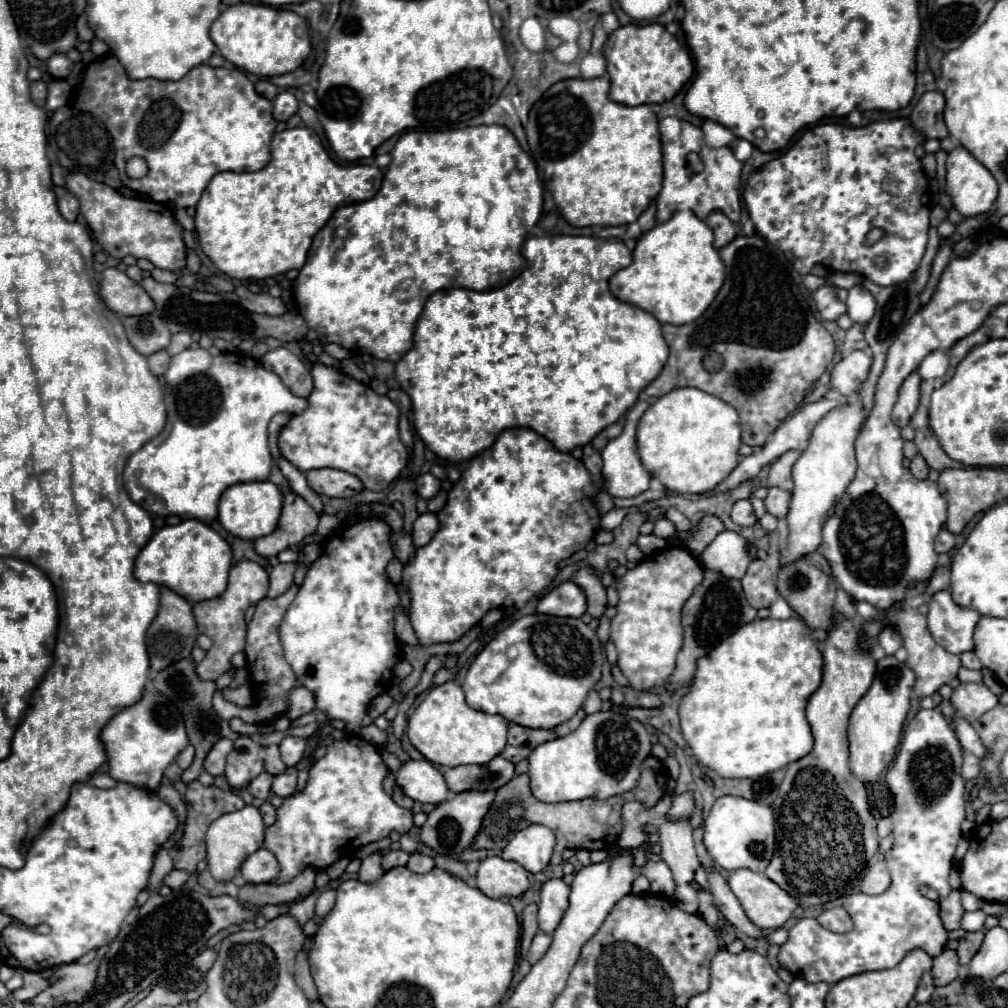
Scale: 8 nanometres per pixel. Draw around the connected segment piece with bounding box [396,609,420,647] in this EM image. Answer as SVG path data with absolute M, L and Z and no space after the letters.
M402 609L396 611L396 635L398 635L400 643L404 643L404 645L412 645L412 647L414 645L420 645L416 633L414 633L414 629L412 629L412 625L410 625L410 621L404 615Z

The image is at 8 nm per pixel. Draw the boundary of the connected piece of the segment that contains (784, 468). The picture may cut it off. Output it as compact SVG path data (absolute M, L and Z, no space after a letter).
M788 451L782 457L778 457L770 465L768 475L768 487L782 487L786 491L792 491L792 465L800 457L800 451Z

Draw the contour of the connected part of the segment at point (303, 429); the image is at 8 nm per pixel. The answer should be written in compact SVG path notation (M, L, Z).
M314 363L312 377L314 391L308 397L306 411L292 417L280 429L278 447L282 457L302 473L334 467L356 475L370 491L388 489L406 467L408 459L406 447L398 435L398 405L336 367Z

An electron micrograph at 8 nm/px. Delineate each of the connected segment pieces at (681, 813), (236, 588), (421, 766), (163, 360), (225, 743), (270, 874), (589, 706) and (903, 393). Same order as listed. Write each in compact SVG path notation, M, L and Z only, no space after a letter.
M682 793L682 795L674 795L672 797L672 809L670 809L670 817L672 819L680 819L680 817L690 817L694 809L694 797L692 793Z
M244 559L244 561L238 561L236 565L232 565L228 589L224 591L224 595L220 595L216 599L200 601L194 605L198 631L212 639L212 649L206 653L206 657L196 667L196 673L202 679L218 679L224 671L230 669L232 655L244 649L244 639L246 639L244 613L250 605L256 605L260 599L264 599L266 591L268 591L268 573L258 563Z
M426 759L404 763L396 775L396 783L418 803L442 803L448 797L448 785L442 773Z
M158 351L148 357L148 367L154 375L164 375L168 369L168 363L170 363L170 355L166 351Z
M220 739L220 741L212 747L212 751L208 753L208 757L204 759L204 769L206 769L210 775L214 775L214 777L224 775L226 755L228 755L230 749L232 749L232 741L230 741L230 739Z
M262 847L242 863L240 873L248 883L272 883L280 873L280 863L272 851Z
M590 691L582 707L586 713L596 713L596 711L600 711L600 705L602 705L602 699L600 699L598 691Z
M914 371L912 375L908 375L908 379L904 379L902 387L900 387L900 395L898 401L894 405L892 411L892 421L902 429L910 423L910 417L916 413L918 409L918 401L920 401L920 375L918 371Z

